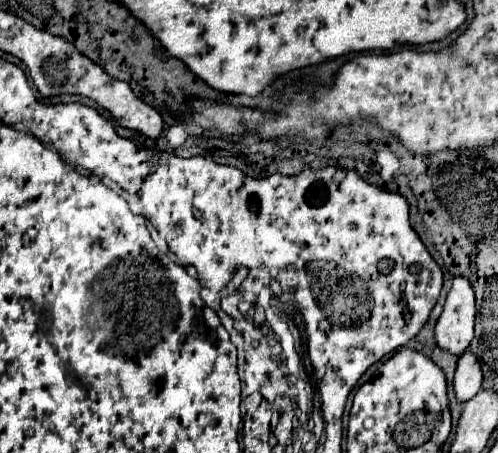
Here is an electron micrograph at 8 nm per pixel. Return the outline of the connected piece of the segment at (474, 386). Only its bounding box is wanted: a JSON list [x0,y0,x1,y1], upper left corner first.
[454,348,482,402]

